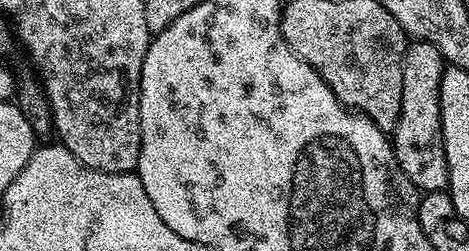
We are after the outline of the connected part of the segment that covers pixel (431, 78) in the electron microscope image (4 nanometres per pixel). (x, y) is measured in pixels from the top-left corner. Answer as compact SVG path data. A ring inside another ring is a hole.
M413 41L411 45L405 49L404 59L402 60L402 108L398 112L398 120L396 127L390 132L390 141L392 143L392 151L398 160L398 164L402 168L402 172L406 172L406 176L410 176L410 184L414 184L417 190L424 194L430 192L438 192L439 190L447 191L448 189L448 165L446 164L446 144L442 140L442 116L440 115L440 85L442 84L442 76L446 69L446 63L442 52L438 52L438 48L434 48L434 44L429 42Z

